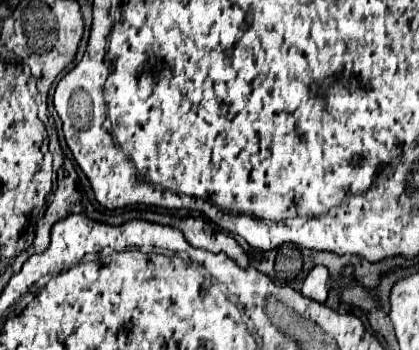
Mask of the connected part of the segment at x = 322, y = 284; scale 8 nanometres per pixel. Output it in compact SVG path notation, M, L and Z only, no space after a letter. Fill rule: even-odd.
M316 265L304 285L302 285L302 293L318 303L324 303L326 297L328 297L328 291L330 291L330 275L328 275L328 269L324 265Z

